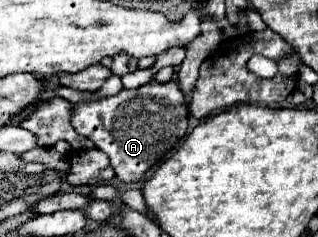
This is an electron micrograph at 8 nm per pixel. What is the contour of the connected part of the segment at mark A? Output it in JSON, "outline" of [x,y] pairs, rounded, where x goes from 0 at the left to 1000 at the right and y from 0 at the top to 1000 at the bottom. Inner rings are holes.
{"outline":[[[478,329],[465,354],[453,354],[428,380],[384,380],[365,405],[233,439],[226,532],[239,557],[252,557],[252,574],[283,582],[308,633],[340,650],[346,692],[384,768],[440,768],[453,751],[453,734],[478,700],[497,692],[503,658],[522,658],[560,608],[560,591],[579,582],[585,540],[591,540],[591,447],[585,447],[585,414],[579,414],[572,380],[560,371],[553,338],[503,354]]]}

